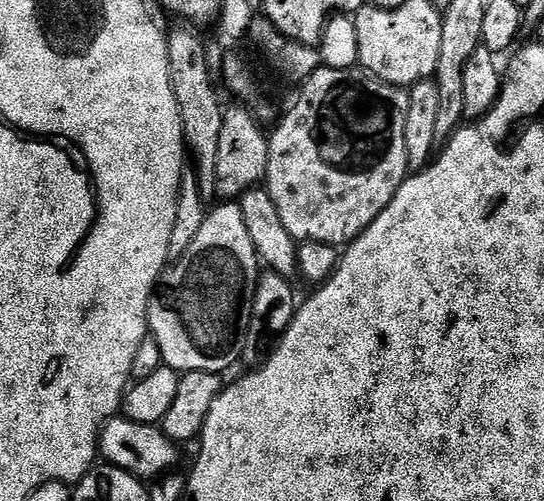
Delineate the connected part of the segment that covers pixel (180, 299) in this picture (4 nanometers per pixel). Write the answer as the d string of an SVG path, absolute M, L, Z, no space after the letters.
M226 200L207 213L200 232L181 259L175 261L163 273L156 293L150 299L148 330L159 345L162 360L171 370L185 372L212 372L221 375L222 370L242 362L242 349L250 327L252 304L256 296L256 284L260 277L258 253L248 236L244 216L237 201Z

